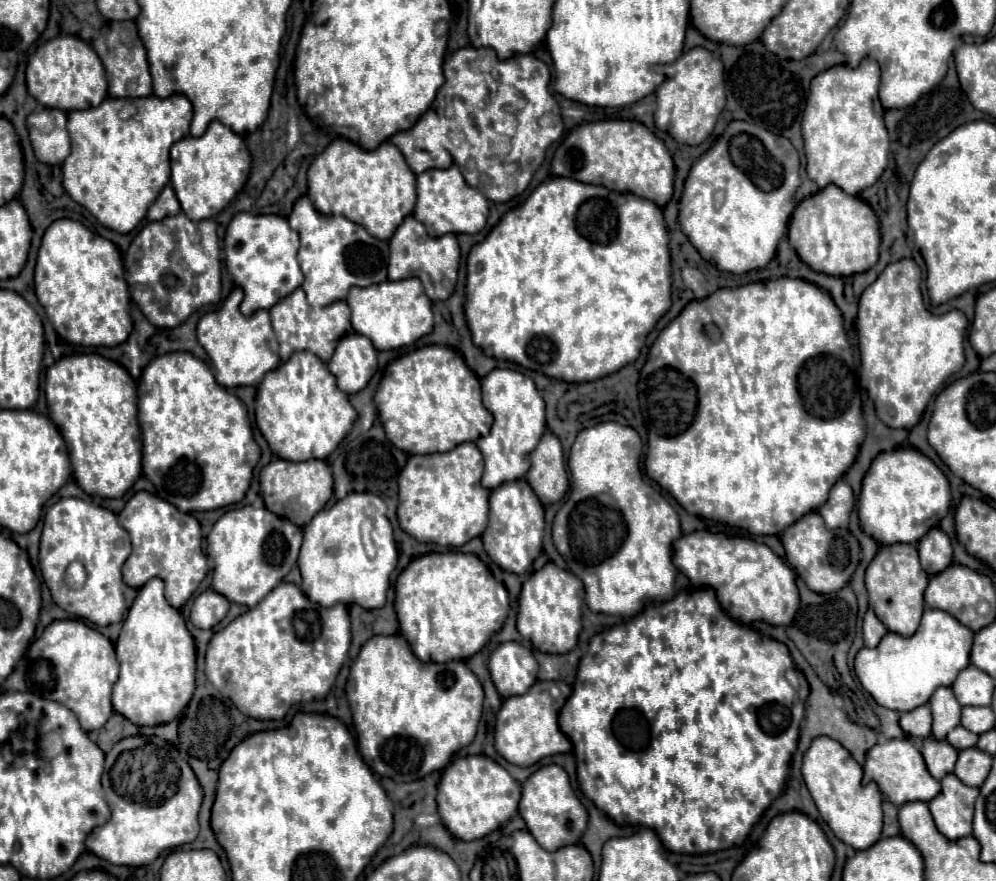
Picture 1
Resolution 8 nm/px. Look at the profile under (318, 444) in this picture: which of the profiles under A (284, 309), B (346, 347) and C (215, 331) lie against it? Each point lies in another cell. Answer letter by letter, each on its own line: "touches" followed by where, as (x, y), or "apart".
A: touches (307, 350)
B: touches (335, 380)
C: touches (267, 372)

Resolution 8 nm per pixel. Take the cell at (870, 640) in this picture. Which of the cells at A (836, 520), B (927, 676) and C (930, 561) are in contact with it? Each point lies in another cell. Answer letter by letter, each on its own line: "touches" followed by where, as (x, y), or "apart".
A: apart
B: touches (879, 641)
C: apart

